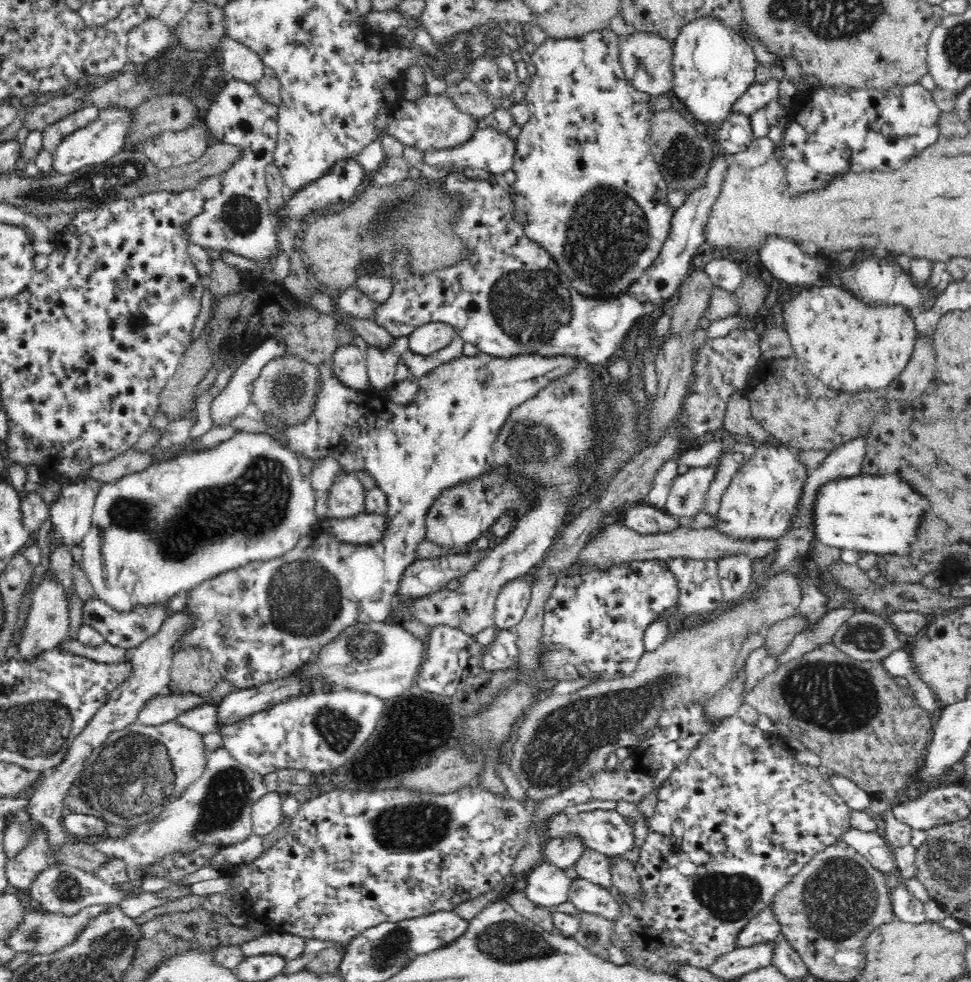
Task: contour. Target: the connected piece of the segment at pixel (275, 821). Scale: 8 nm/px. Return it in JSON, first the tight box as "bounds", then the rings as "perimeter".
{"bounds":[252,790,285,837],"perimeter":[[[277,790],[268,791],[252,808],[252,832],[260,837],[272,832],[285,817],[282,811],[284,796]]]}

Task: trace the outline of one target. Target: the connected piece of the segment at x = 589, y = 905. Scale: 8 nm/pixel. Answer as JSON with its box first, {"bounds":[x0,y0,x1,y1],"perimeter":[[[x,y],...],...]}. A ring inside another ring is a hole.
{"bounds":[568,879,619,920],"perimeter":[[[586,879],[571,880],[568,901],[578,911],[598,913],[614,920],[619,915],[619,904],[604,887]]]}

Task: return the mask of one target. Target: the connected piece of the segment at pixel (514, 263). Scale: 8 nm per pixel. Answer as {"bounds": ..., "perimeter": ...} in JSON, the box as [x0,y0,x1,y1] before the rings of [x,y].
{"bounds":[375,149,730,364],"perimeter":[[[722,149],[711,158],[703,183],[687,193],[685,203],[676,208],[672,216],[670,234],[658,259],[644,272],[638,282],[634,282],[622,296],[612,300],[590,300],[570,286],[569,280],[559,271],[559,266],[551,254],[538,244],[534,244],[532,240],[528,240],[524,228],[520,228],[520,222],[514,220],[514,203],[502,182],[490,178],[472,179],[462,172],[450,173],[442,178],[446,191],[450,193],[456,191],[464,195],[466,201],[466,206],[458,212],[454,229],[460,237],[464,237],[464,243],[472,249],[472,252],[478,252],[478,256],[472,254],[470,260],[462,265],[418,277],[411,276],[407,272],[407,268],[403,266],[406,264],[406,257],[398,254],[392,265],[392,278],[390,278],[393,286],[392,296],[386,300],[386,304],[375,304],[375,322],[396,338],[408,337],[416,328],[428,323],[445,322],[456,328],[458,336],[464,341],[477,345],[482,353],[502,358],[525,354],[574,355],[582,359],[585,364],[602,364],[624,350],[634,328],[641,330],[643,327],[653,327],[660,308],[679,294],[682,282],[694,270],[692,259],[698,252],[698,245],[703,241],[703,226],[708,214],[706,210],[709,210],[710,204],[716,200],[730,162],[730,155]]]}

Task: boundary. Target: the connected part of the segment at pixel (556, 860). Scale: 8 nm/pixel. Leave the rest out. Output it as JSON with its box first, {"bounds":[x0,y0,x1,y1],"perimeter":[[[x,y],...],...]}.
{"bounds":[542,833,587,869],"perimeter":[[[568,833],[561,837],[546,840],[542,845],[544,859],[552,861],[560,869],[572,868],[581,854],[587,849],[582,837]]]}

